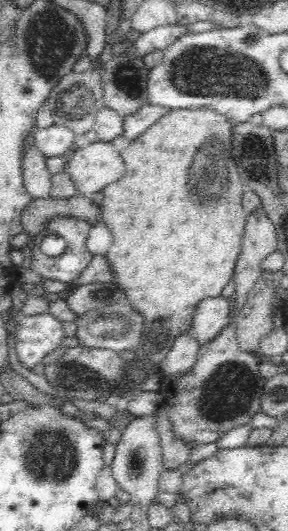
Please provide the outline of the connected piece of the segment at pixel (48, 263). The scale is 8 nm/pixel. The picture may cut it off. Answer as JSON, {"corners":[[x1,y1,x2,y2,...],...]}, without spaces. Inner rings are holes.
{"corners":[[56,217,53,218,48,224,43,224,42,229,38,234,33,235,34,246,32,249,33,259,31,261,31,269,39,274,44,279,59,280,67,284,72,284,83,270,88,266,92,260,93,254,88,250,86,239,90,230,90,223,82,219,74,219,70,217],[49,234,56,234,62,236,66,241,66,248,61,255,48,256,40,251,40,244,42,239]]}

